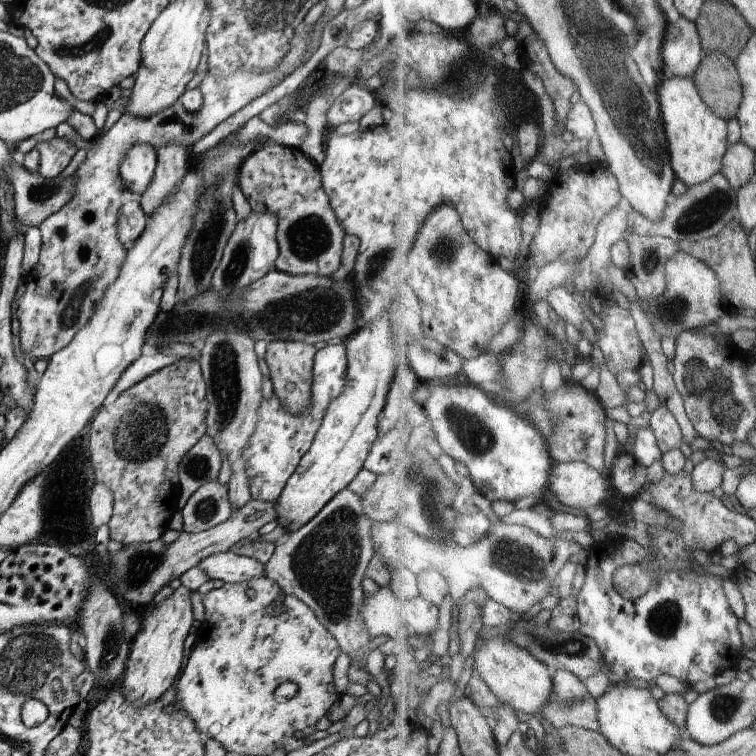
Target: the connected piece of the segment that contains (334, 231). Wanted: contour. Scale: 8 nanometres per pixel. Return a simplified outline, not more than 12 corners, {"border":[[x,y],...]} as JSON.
{"border":[[262,142],[240,164],[278,219],[276,269],[332,275],[346,232],[318,168]]}

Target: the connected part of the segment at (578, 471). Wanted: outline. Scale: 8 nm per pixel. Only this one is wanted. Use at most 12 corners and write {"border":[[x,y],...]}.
{"border":[[589,462],[557,463],[550,488],[562,503],[591,511],[608,492]]}

